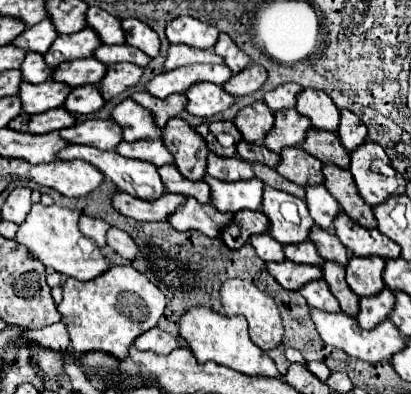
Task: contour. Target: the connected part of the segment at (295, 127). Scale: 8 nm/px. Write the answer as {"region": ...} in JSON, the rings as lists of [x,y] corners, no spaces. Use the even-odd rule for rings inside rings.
{"region":[[[280,110],[274,116],[274,128],[270,130],[268,138],[264,138],[264,146],[268,146],[268,150],[276,154],[280,154],[284,148],[302,146],[308,130],[312,128],[310,120],[298,114],[296,110]]]}

